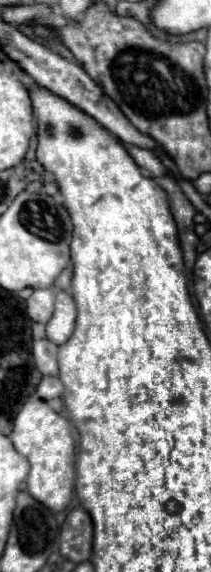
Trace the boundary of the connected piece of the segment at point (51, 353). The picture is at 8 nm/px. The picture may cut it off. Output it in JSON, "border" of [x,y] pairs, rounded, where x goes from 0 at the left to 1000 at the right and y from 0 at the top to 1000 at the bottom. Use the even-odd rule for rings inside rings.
{"border":[[[171,594],[152,605],[152,622],[199,650],[199,657],[275,657],[275,633],[265,633],[275,605],[237,594]]]}

